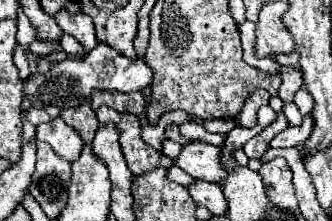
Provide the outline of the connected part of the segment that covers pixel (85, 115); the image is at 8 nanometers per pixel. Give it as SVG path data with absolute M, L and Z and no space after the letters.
M83 101L77 109L67 109L61 113L61 117L65 119L65 123L69 127L73 127L87 145L91 145L97 129L99 129L99 121L97 121L97 115L95 111L91 109L89 101Z

